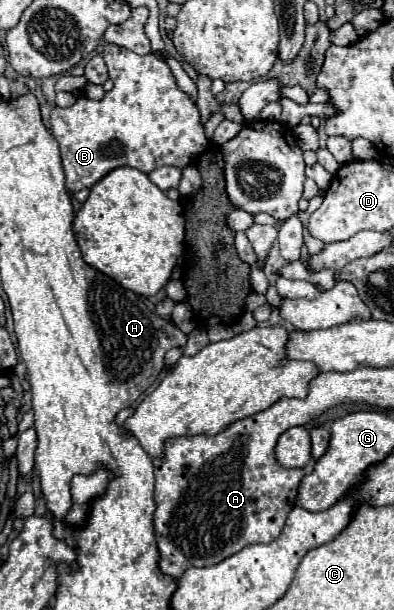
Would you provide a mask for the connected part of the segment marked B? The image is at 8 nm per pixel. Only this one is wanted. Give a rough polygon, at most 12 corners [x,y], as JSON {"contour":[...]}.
{"contour":[[103,50],[113,90],[53,108],[67,190],[185,168],[209,144],[161,58]]}

